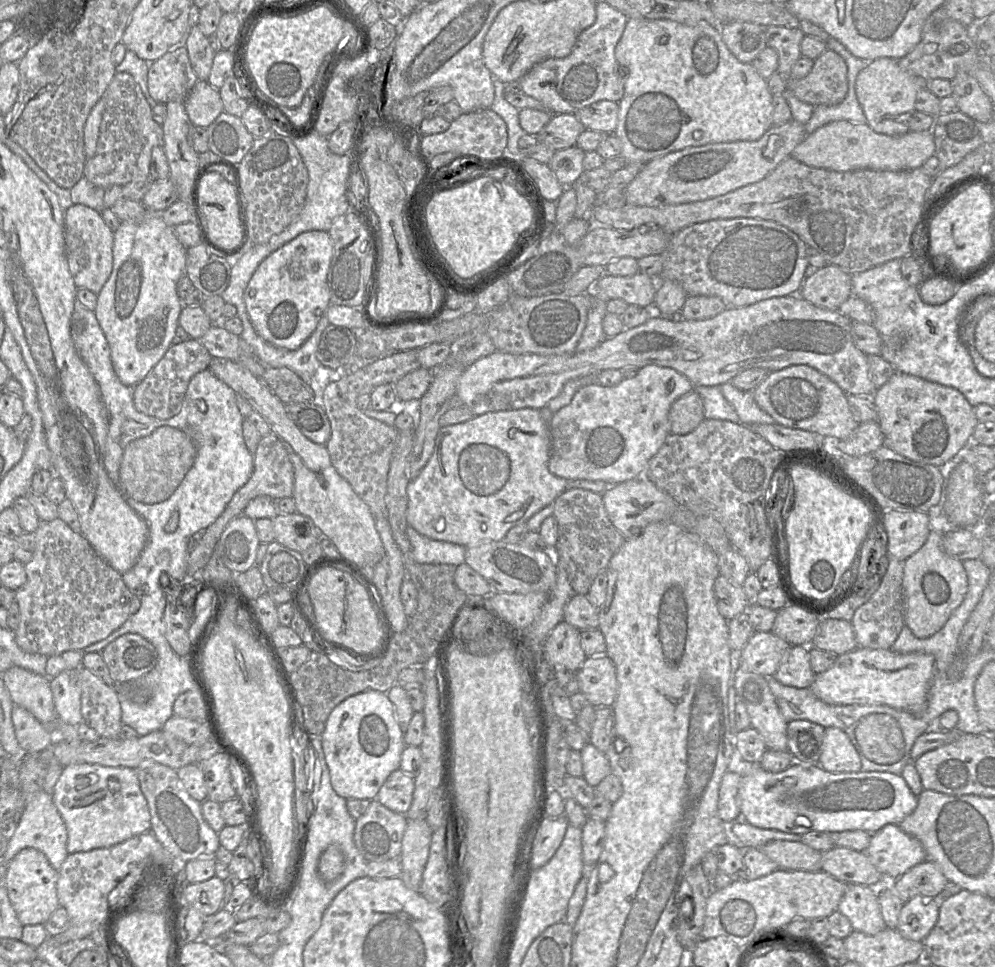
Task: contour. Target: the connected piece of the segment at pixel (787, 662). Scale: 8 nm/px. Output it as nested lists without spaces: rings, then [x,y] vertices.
[[[791,645],[773,676],[783,685],[809,688],[815,678],[810,664],[809,646]]]

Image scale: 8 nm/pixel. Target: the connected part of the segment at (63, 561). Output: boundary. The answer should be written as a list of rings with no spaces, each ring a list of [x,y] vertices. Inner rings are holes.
[[[60,518],[41,522],[34,532],[36,547],[32,559],[24,564],[26,582],[15,591],[20,609],[20,621],[14,632],[18,646],[30,654],[47,657],[70,650],[83,650],[107,638],[118,629],[141,605],[122,579],[122,574],[112,568],[90,545],[82,533],[74,532]]]

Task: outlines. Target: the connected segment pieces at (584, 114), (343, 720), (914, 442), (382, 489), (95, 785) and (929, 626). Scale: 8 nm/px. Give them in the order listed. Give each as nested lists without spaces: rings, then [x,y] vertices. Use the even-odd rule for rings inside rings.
[[[602,100],[578,110],[574,115],[588,130],[614,133],[618,124],[619,104]]]
[[[367,690],[339,703],[329,714],[320,736],[335,793],[346,800],[376,799],[390,773],[399,769],[406,746],[403,736],[386,693]]]
[[[895,372],[871,396],[878,411],[884,445],[916,462],[948,468],[972,442],[978,419],[974,407],[955,388]]]
[[[418,349],[397,351],[364,367],[343,372],[340,378],[329,382],[322,393],[331,426],[331,437],[326,443],[331,463],[368,505],[374,518],[387,516],[387,478],[399,431],[394,425],[367,416],[357,407],[356,399],[359,395],[370,394],[379,385],[394,384],[409,372],[420,368],[417,351]]]
[[[99,764],[63,767],[52,793],[68,833],[68,854],[107,848],[150,831],[151,817],[135,769]]]
[[[935,509],[930,515],[930,533],[925,544],[903,563],[903,615],[904,623],[917,638],[927,638],[939,631],[947,622],[952,612],[962,603],[967,590],[968,578],[962,561],[948,555],[943,547],[943,535],[950,529],[959,529],[950,526],[941,509]]]

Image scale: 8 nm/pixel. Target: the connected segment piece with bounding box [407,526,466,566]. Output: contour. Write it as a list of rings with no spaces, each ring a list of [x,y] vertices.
[[[411,526],[407,536],[412,545],[413,560],[419,564],[448,564],[459,566],[465,563],[466,548],[459,544],[430,539]]]

